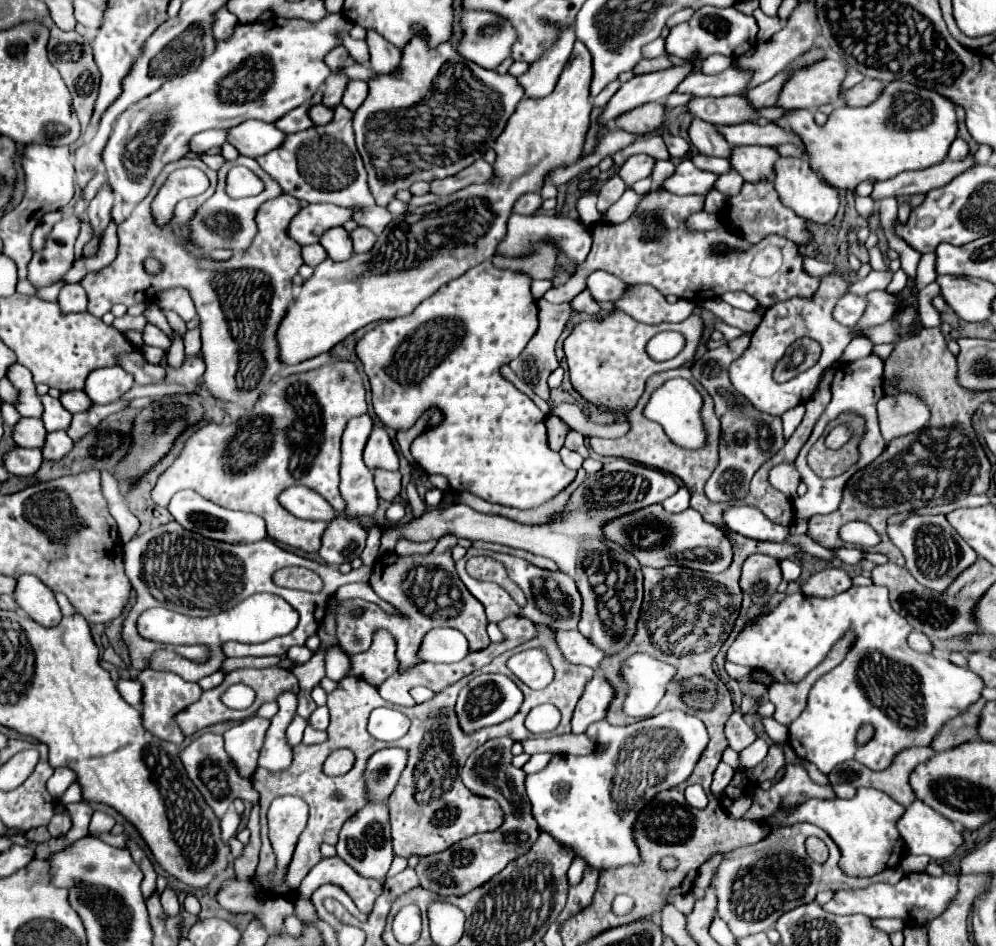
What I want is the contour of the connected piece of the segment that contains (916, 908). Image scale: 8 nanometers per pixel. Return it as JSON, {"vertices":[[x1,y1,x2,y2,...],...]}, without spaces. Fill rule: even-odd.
{"vertices":[[918,872,918,874,914,874,914,880,916,876,918,876,918,886,912,884,912,874,906,874,896,886,874,884,864,890,836,892,834,898,830,902,826,902,822,908,832,914,864,914,868,918,898,918,906,926,928,926,938,914,942,914,946,910,952,896,956,896,958,878,950,876,950,874,936,878,926,872]]}

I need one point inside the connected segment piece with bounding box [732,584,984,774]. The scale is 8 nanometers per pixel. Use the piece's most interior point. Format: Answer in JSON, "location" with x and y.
{"location":[908,696]}

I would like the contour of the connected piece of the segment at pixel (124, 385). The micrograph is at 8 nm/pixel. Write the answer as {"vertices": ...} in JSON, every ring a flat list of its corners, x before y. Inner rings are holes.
{"vertices":[[120,366,98,368,86,380,86,394,94,404,110,404,120,400,134,386,132,374,122,370]]}

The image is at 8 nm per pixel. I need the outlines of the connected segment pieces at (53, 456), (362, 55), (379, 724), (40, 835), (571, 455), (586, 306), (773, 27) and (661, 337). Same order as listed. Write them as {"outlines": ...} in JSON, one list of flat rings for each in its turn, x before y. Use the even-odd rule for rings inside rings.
{"outlines":[[[64,430,50,432,46,436,46,444,42,448,42,454,46,460,62,460,72,450,72,446,74,446,74,442,68,438,68,434]],[[340,34,340,42,350,50,356,62,368,62,368,44,366,40,354,40,350,34]],[[376,708,370,714,370,722,368,722,368,732,384,742,392,742,402,738,410,728,410,720,394,710,394,708]],[[40,826,25,833,27,840,33,844,40,844,51,839,47,827]],[[562,448,562,450,560,450,560,457,562,462,564,462,568,468,572,468,572,470,578,470,578,468,582,466,582,456,578,456,576,452]],[[588,290,580,292,572,302,572,308,574,310,582,310,582,312,588,312,588,314,598,314,600,312,600,306,596,300,592,300,592,294]],[[760,8,754,10,754,16,758,20,757,40,760,42,768,41,768,38,772,38,772,34,776,34,782,28,782,20,778,16,766,16]],[[664,331,648,342,646,352,652,360,664,362,674,358,682,348,684,348,684,336,680,332]]]}

